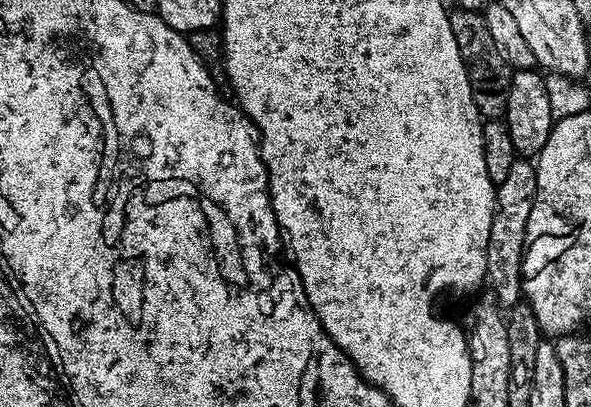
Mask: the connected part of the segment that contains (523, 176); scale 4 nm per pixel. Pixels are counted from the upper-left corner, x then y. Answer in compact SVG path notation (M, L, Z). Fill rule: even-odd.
M516 160L509 176L497 186L497 209L491 221L491 235L487 245L487 276L495 289L494 301L500 307L510 308L521 302L521 275L523 251L527 237L527 222L531 219L533 199L536 197L535 168L530 161Z

